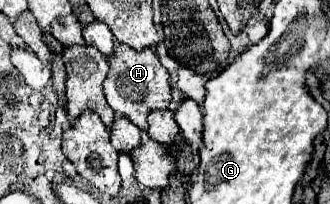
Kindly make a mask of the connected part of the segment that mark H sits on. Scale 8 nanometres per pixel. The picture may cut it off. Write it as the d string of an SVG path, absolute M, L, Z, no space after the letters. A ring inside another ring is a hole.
M116 44L114 54L108 58L108 64L110 64L110 72L108 72L108 78L104 80L104 94L110 108L116 112L116 116L128 118L142 132L146 132L150 110L164 110L172 100L168 70L160 64L152 48L136 52L126 44Z

